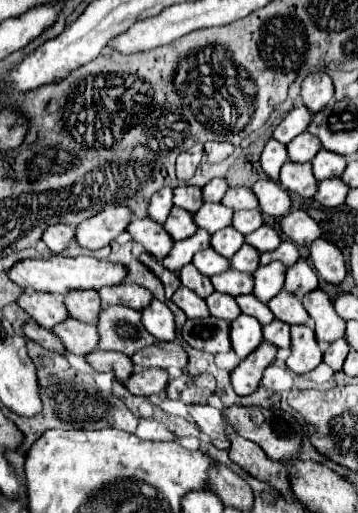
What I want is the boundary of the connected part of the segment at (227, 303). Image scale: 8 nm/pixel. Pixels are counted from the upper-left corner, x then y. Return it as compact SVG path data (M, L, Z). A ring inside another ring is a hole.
M211 293L207 299L207 307L209 307L209 313L213 317L221 317L223 321L233 321L235 317L241 315L237 303L235 303L235 297L231 295L225 295L225 293Z

